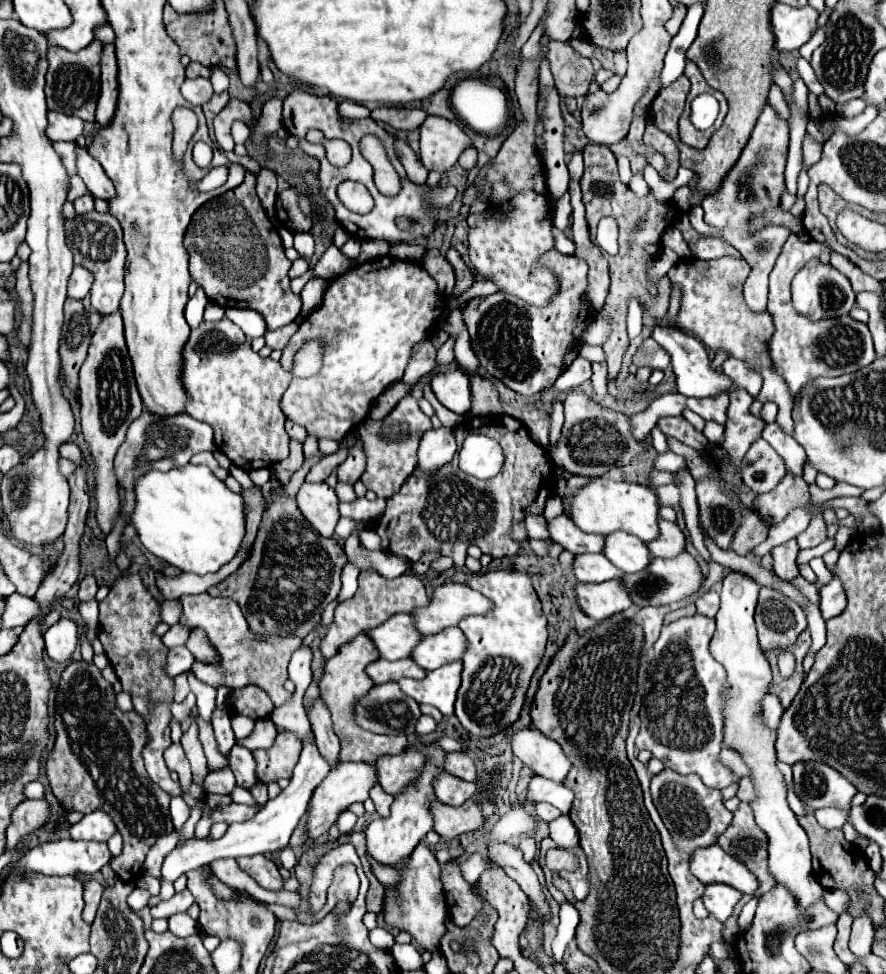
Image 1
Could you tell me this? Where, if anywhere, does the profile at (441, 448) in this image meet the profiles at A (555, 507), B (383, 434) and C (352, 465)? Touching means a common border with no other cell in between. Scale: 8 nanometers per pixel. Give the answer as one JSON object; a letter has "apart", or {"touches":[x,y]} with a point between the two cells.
{"A":"apart","B":{"touches":[418,446]},"C":"apart"}

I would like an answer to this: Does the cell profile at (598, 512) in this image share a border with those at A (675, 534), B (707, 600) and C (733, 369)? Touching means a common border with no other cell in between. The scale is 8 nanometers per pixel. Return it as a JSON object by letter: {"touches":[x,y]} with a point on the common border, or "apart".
{"A":{"touches":[658,532]},"B":"apart","C":"apart"}

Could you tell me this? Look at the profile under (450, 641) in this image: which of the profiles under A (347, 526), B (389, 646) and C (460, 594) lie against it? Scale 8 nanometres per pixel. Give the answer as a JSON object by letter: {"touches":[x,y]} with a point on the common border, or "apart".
{"A":"apart","B":{"touches":[415,645]},"C":{"touches":[439,630]}}

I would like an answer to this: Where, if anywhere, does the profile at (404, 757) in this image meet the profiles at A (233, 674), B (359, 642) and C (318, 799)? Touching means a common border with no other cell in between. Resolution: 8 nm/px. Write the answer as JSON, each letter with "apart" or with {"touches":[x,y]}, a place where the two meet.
{"A":"apart","B":{"touches":[390,754]},"C":{"touches":[374,772]}}

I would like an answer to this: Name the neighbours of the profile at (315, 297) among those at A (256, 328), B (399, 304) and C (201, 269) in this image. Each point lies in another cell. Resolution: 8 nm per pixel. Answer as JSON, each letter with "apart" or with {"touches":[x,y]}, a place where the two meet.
{"A":"apart","B":{"touches":[320,303]},"C":{"touches":[300,306]}}

